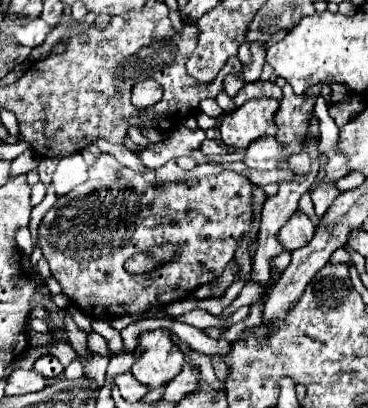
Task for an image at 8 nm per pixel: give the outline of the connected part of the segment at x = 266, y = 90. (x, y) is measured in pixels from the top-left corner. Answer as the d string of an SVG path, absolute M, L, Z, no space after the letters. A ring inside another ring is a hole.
M275 81L247 83L247 85L241 87L241 91L237 91L237 95L233 97L233 103L237 107L241 107L245 101L257 99L257 97L275 97L275 99L281 99L281 87Z

